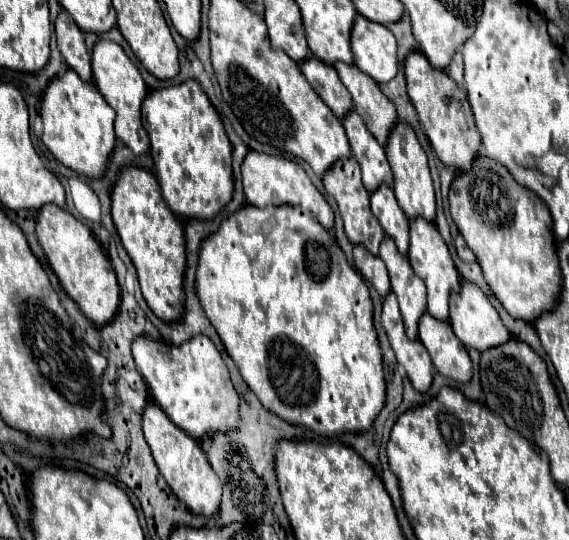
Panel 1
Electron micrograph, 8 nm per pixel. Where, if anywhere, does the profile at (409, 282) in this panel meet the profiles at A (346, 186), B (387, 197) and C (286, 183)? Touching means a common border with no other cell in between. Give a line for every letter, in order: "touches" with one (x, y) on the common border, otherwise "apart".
A: touches (380, 244)
B: touches (396, 246)
C: apart

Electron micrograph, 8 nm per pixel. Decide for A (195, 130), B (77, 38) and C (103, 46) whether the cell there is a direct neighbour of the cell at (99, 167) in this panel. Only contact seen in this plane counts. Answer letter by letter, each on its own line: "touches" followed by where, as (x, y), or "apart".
A: apart
B: touches (78, 75)
C: touches (110, 106)

